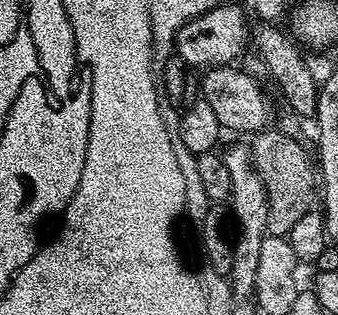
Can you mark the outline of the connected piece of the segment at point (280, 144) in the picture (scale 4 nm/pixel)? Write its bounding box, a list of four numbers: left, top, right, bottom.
[250,128,318,238]

